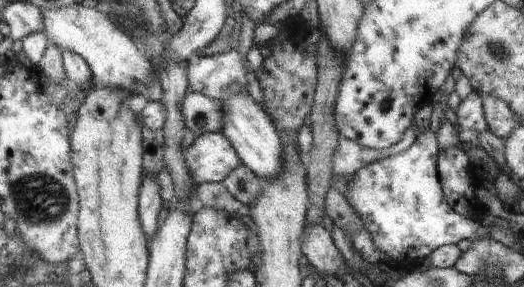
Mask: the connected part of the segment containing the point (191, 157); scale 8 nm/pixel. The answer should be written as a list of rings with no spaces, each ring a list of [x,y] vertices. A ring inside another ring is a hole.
[[[222,132],[196,137],[184,154],[195,184],[222,182],[235,167],[242,164],[234,145]]]

